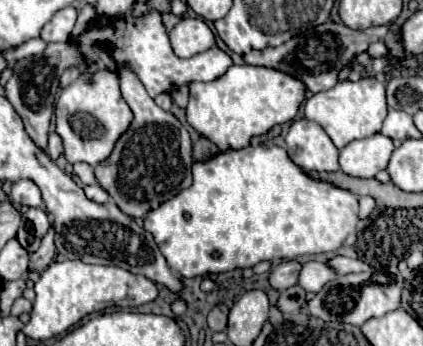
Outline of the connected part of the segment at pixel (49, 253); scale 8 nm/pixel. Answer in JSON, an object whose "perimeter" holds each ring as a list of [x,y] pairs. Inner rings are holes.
{"perimeter":[[[51,221],[51,227],[41,241],[41,249],[31,255],[31,265],[29,267],[35,269],[35,271],[43,271],[55,261],[55,255],[57,255],[55,253],[55,223]]]}

